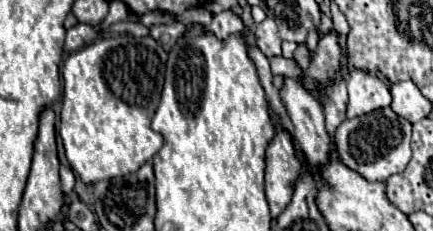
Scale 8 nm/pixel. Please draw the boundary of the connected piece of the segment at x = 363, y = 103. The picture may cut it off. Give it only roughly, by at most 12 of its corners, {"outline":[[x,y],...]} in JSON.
{"outline":[[365,70],[349,74],[347,118],[391,104],[387,84]]}

